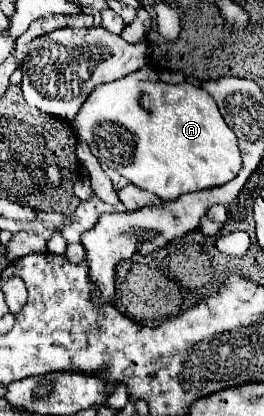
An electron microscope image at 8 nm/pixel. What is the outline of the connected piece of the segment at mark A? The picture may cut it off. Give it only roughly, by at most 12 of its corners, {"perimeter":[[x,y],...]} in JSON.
{"perimeter":[[139,68],[71,122],[163,202],[241,170],[215,100]]}

